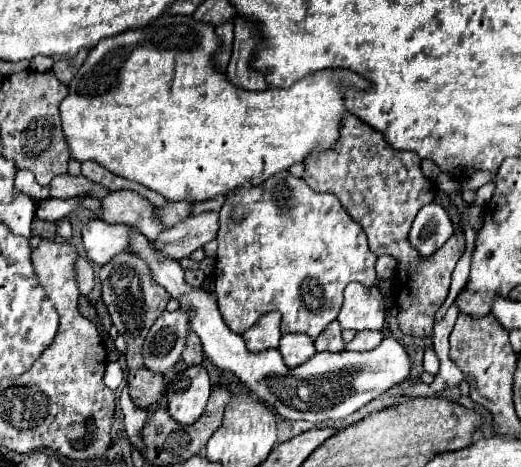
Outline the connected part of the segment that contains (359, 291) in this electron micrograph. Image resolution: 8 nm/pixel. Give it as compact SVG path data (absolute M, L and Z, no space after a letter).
M350 283L344 289L344 305L338 315L342 329L382 329L386 317L384 297L376 287L364 287L362 283Z

